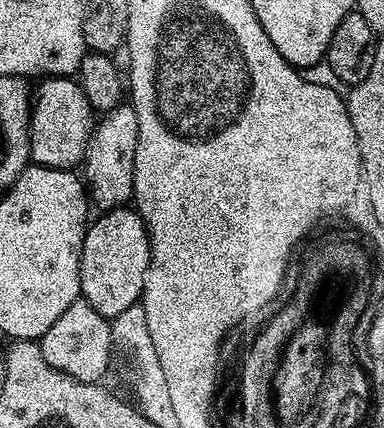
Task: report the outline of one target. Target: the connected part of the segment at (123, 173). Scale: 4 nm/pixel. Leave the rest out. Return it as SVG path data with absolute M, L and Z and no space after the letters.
M121 104L107 110L97 119L90 132L90 143L86 149L84 182L88 187L88 198L99 207L99 211L114 210L125 206L134 196L134 161L136 160L136 112L133 106Z

